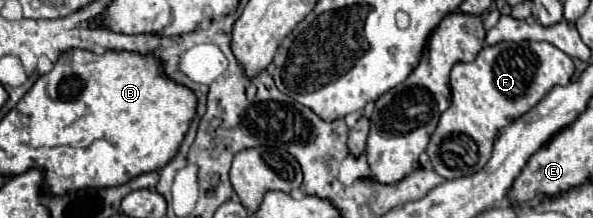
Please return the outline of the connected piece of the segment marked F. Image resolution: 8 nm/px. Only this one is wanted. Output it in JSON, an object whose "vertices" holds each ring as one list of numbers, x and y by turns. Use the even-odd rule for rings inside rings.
{"vertices":[[544,41,486,45,472,63,456,63,450,73,452,105,440,117,434,139,426,149,434,171,444,179,480,171,492,155,496,133,536,107,556,85,568,85,572,75,572,59]]}

